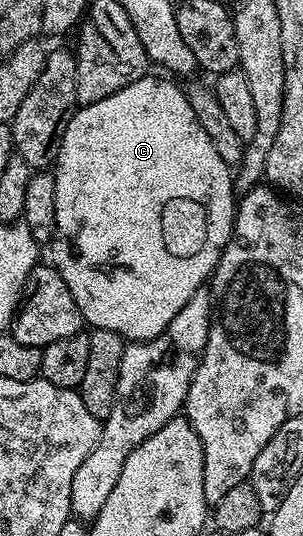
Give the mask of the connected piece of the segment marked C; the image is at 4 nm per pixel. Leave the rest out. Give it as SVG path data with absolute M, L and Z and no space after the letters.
M162 78L166 79L137 79L132 81L132 85L124 85L124 89L104 97L104 101L79 106L72 121L68 121L68 129L64 129L64 141L52 167L56 181L56 229L52 240L52 265L60 273L60 277L64 277L68 293L76 297L76 305L83 320L91 328L112 329L112 333L122 336L127 341L154 339L164 333L172 317L176 317L176 313L180 313L180 309L188 305L195 293L203 290L202 282L205 279L207 282L213 276L214 266L220 261L222 251L234 233L236 179L232 174L231 164L216 154L216 149L212 146L212 137L208 137L208 133L204 133L204 125L196 121L196 113L192 113L192 105L185 90L181 86L177 87L173 78Z

